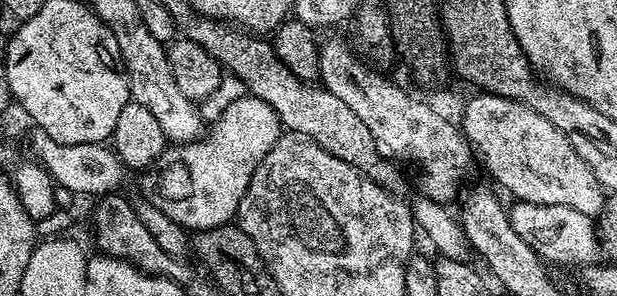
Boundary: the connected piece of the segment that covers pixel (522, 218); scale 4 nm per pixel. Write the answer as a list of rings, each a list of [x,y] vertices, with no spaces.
[[[527,200],[511,205],[508,215],[512,230],[516,230],[516,234],[520,234],[520,238],[524,238],[524,242],[528,242],[528,246],[532,246],[532,250],[536,250],[543,261],[551,265],[578,264],[577,266],[599,263],[600,233],[591,217],[580,214],[580,210],[572,210],[572,206],[548,206]]]

